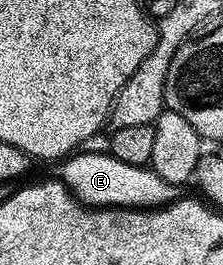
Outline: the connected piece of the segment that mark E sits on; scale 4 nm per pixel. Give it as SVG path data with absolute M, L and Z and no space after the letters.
M81 150L67 156L59 165L58 177L63 185L86 207L123 207L148 210L164 207L184 197L182 185L167 182L152 167L120 162L108 152Z

